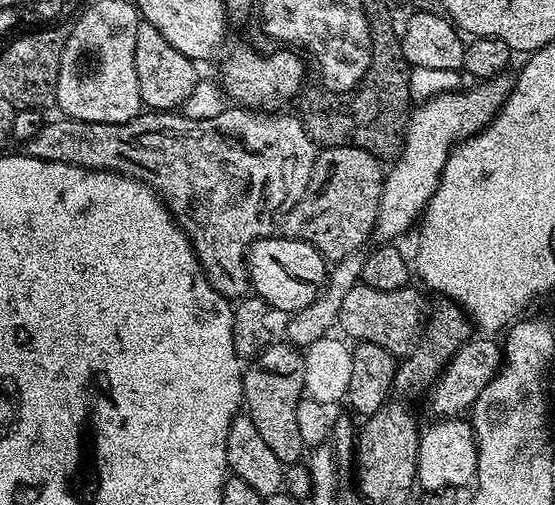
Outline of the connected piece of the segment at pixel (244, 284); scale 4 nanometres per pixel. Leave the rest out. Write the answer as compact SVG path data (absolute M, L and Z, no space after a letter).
M228 106L225 107L222 114L218 114L209 120L188 120L182 114L144 114L137 119L130 122L122 122L121 124L82 122L81 120L69 120L67 118L59 118L60 120L49 119L38 130L38 134L34 134L34 138L30 138L26 142L26 152L27 155L39 160L73 164L79 168L93 168L99 172L117 172L120 176L129 176L135 180L142 181L144 184L151 184L157 196L167 204L168 211L172 213L179 228L184 231L185 236L192 243L192 251L196 253L198 262L204 270L204 277L210 282L210 286L214 286L214 290L218 290L218 294L222 294L225 300L236 302L241 298L247 297L250 292L248 265L246 263L246 249L248 245L253 244L256 240L262 240L266 236L273 235L274 228L272 228L272 223L275 220L277 223L278 213L281 209L297 194L307 192L308 183L314 170L314 162L318 155L317 145L314 143L312 137L309 136L307 128L304 127L303 120L297 118L295 115L292 115L293 117L276 115L280 114L261 114L259 111L247 110L242 106Z

